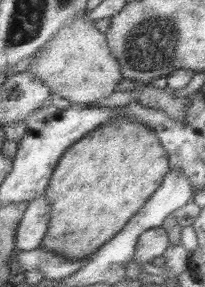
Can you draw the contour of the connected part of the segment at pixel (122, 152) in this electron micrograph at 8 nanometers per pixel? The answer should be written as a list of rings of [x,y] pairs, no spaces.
[[[124,118],[99,125],[73,143],[57,163],[45,193],[51,218],[42,248],[67,260],[91,257],[129,223],[169,170],[169,155],[151,127]]]

